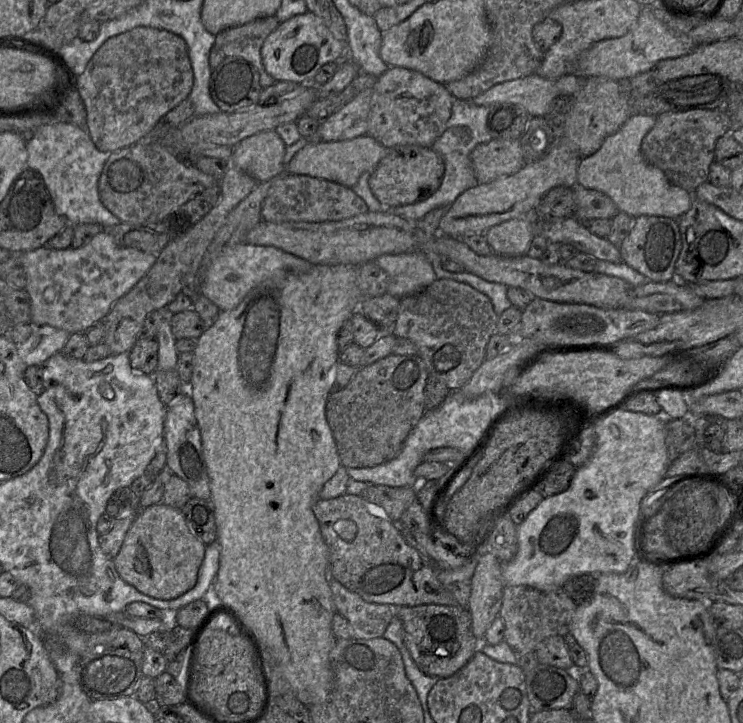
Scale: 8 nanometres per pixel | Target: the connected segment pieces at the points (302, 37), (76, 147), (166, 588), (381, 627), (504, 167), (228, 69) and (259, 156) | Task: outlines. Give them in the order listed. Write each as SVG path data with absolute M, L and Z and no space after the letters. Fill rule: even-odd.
M307 9L305 13L279 23L264 40L261 57L265 70L276 81L311 84L321 66L331 61L340 62L349 58L349 44L347 49L344 43L333 36L324 21Z
M58 122L39 126L32 139L26 142L26 167L38 171L51 194L55 211L64 216L69 225L99 224L110 228L121 223L101 202L98 182L105 163L112 152L100 151L87 130L70 123Z
M158 503L139 512L113 562L121 579L139 592L170 600L195 586L205 549L206 545L191 533L181 509Z
M330 578L329 586L337 613L345 617L351 625L353 638L383 637L389 622L396 614L396 607L400 606L367 602L333 578Z
M492 138L478 144L470 154L478 184L515 174L525 166L520 140Z
M225 56L211 71L209 92L221 112L235 112L258 103L261 90L257 69L242 57Z
M275 130L248 136L232 148L232 165L258 183L285 173L283 158L286 145Z

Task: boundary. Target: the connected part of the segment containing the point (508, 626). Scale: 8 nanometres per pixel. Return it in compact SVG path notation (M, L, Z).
M525 585L504 587L500 617L504 621L504 640L517 654L534 652L536 647L551 636L566 636L576 603L563 590L542 591Z

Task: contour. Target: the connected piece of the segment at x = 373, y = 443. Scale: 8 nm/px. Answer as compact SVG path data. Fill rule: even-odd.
M390 354L360 367L343 389L330 393L326 419L343 466L375 467L399 454L408 434L426 411L427 377L426 365L420 356Z

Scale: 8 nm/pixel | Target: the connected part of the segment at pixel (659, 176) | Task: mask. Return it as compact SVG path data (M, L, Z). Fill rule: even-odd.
M632 114L601 147L592 155L580 159L577 168L577 184L607 195L617 206L633 218L661 216L678 219L691 207L692 194L672 184L665 174L650 164L641 152L644 136L652 129L656 115Z

